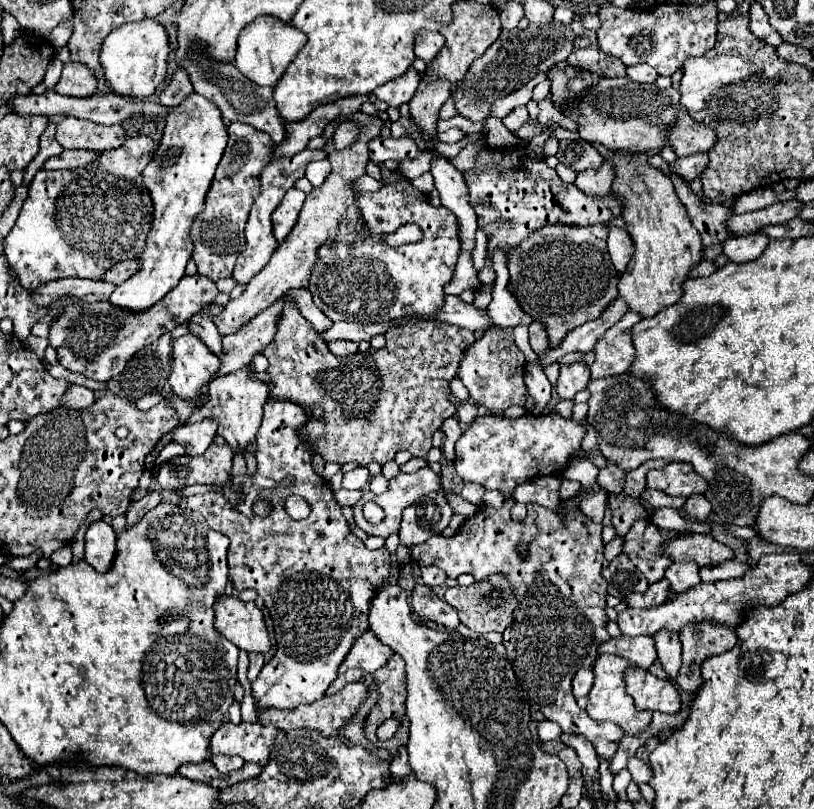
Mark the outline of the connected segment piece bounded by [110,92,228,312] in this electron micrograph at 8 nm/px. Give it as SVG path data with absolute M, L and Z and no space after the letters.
M192 92L182 104L170 108L160 146L144 170L144 184L154 202L154 220L140 258L142 270L126 280L126 284L116 286L110 296L114 306L126 308L128 312L146 312L180 282L192 256L190 224L204 208L204 198L224 154L226 142L226 124L214 102Z

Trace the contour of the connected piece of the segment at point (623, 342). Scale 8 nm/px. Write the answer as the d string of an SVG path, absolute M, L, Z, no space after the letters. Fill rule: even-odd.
M626 312L618 324L614 324L608 332L600 336L598 344L594 346L596 360L590 366L592 376L616 376L628 372L626 368L632 364L634 348L630 336L624 332L626 328L634 326L640 318L642 316L638 316L636 312Z

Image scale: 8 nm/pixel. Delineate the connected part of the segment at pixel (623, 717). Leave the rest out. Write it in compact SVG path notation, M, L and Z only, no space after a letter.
M606 654L606 656L600 656L594 664L594 686L588 694L588 706L586 706L586 712L592 716L592 720L610 720L618 726L622 726L626 730L626 734L634 736L638 734L640 730L644 730L648 724L650 724L650 718L652 718L652 712L644 712L644 710L636 710L634 708L634 702L630 700L630 696L626 694L626 682L624 682L624 672L634 666L632 662L628 662L626 658L620 658L620 656L614 656L614 654Z

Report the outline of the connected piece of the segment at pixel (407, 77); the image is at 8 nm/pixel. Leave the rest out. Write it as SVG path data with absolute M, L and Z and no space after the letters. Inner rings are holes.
M410 66L406 70L406 74L402 74L398 80L390 80L382 86L378 86L374 90L376 98L378 100L384 100L388 106L400 106L400 104L406 104L412 100L418 84L420 84L420 74Z

